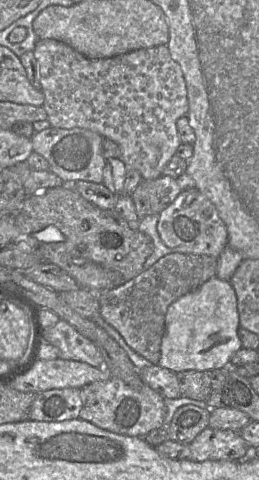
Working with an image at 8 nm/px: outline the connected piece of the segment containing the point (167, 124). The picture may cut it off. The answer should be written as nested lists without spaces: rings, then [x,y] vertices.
[[[39,39],[34,49],[39,64],[40,88],[51,127],[61,129],[84,128],[115,141],[121,149],[121,159],[127,168],[138,170],[143,180],[154,180],[182,143],[177,120],[187,116],[189,104],[186,82],[180,65],[170,55],[167,45],[137,49],[103,59],[89,59],[65,42]]]

